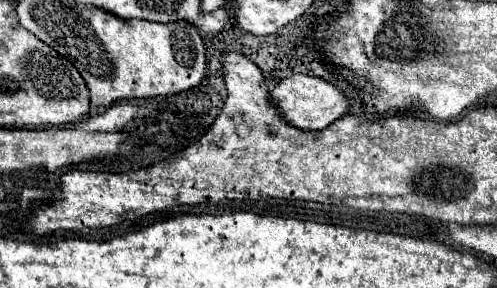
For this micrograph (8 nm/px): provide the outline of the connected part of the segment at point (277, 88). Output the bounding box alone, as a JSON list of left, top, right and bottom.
[270,73,348,131]

